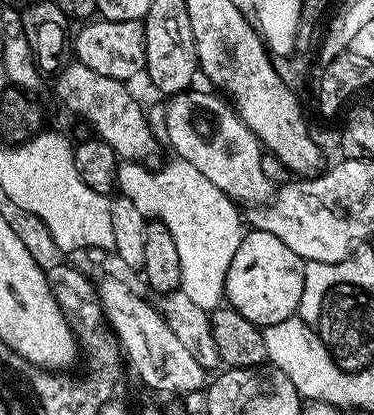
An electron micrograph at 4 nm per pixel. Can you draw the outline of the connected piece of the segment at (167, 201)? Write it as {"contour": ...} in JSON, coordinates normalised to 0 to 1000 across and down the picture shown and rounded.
{"contour":[[[473,378],[455,386],[465,402],[439,393],[417,410],[385,402],[390,398],[366,386],[324,386],[313,453],[380,520],[433,537],[460,564],[481,617],[479,699],[559,754],[596,733],[607,653],[647,588],[658,547],[647,542],[628,482],[580,455],[519,398]]]}

